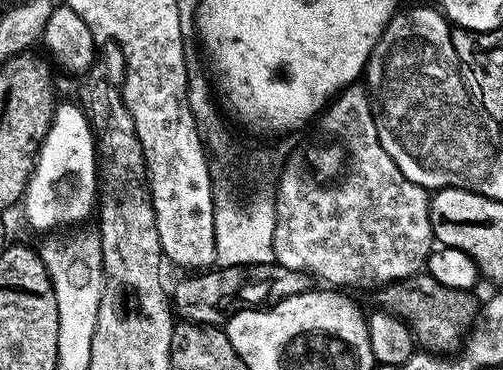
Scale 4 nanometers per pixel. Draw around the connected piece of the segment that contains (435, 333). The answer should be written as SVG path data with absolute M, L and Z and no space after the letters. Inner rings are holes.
M426 273L410 275L396 283L385 283L374 295L379 306L376 308L380 312L396 315L411 331L416 344L432 353L450 352L468 334L477 318L477 303L475 307L471 291L449 289L449 285L441 285L441 281Z

